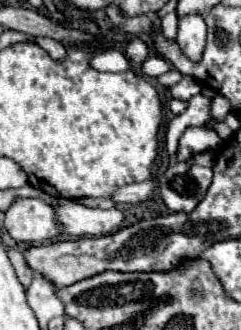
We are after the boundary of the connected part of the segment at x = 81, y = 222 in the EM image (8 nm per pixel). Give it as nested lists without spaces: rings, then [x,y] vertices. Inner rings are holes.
[[[59,200],[57,220],[71,236],[105,236],[121,228],[125,214],[117,208],[101,210],[75,204],[71,200]]]

